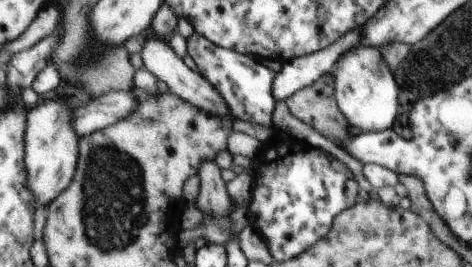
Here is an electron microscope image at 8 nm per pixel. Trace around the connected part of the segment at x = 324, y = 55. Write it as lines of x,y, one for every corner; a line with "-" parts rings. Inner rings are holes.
357,26
345,33
329,47
302,55
283,64
283,68
276,75
273,93
277,101
286,101
297,94
299,90
313,85
325,74
333,74
337,60
362,39
362,27

